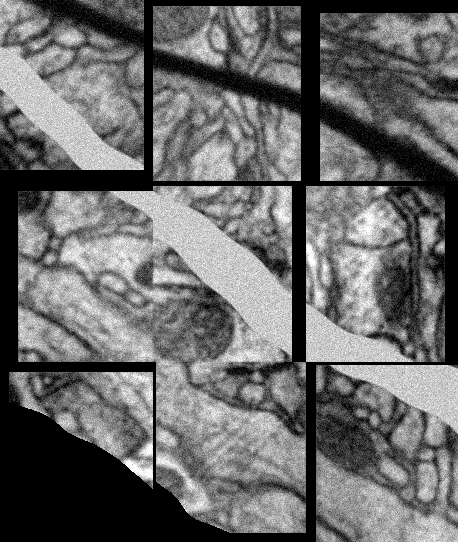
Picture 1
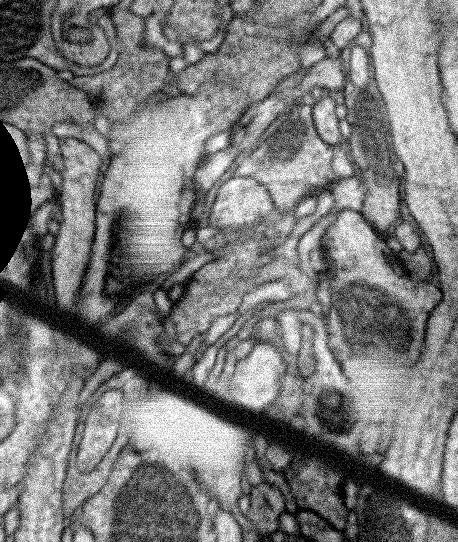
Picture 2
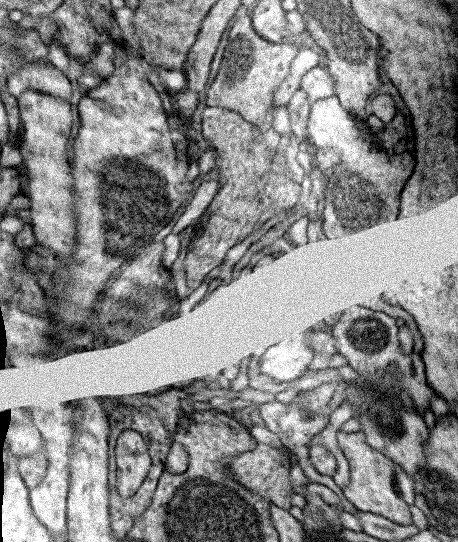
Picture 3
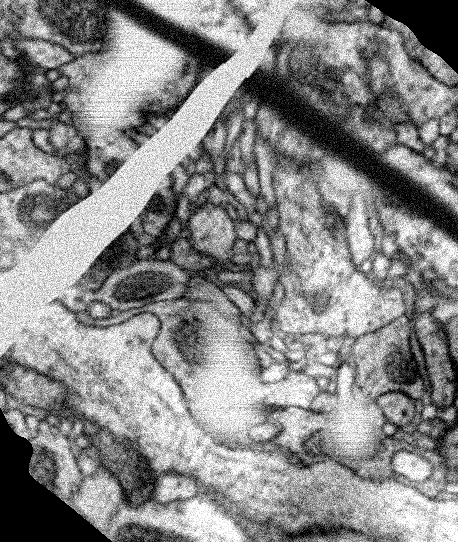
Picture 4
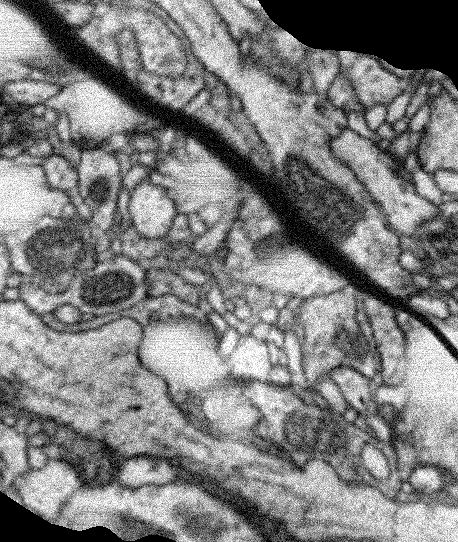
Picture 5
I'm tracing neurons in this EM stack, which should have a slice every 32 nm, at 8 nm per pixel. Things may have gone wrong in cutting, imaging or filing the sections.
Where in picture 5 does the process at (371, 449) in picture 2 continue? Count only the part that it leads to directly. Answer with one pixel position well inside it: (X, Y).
(67, 313)

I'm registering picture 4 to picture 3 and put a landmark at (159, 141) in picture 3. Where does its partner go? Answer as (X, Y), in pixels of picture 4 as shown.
(433, 248)

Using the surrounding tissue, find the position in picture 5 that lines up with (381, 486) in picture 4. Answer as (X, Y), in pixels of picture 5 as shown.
(358, 487)

